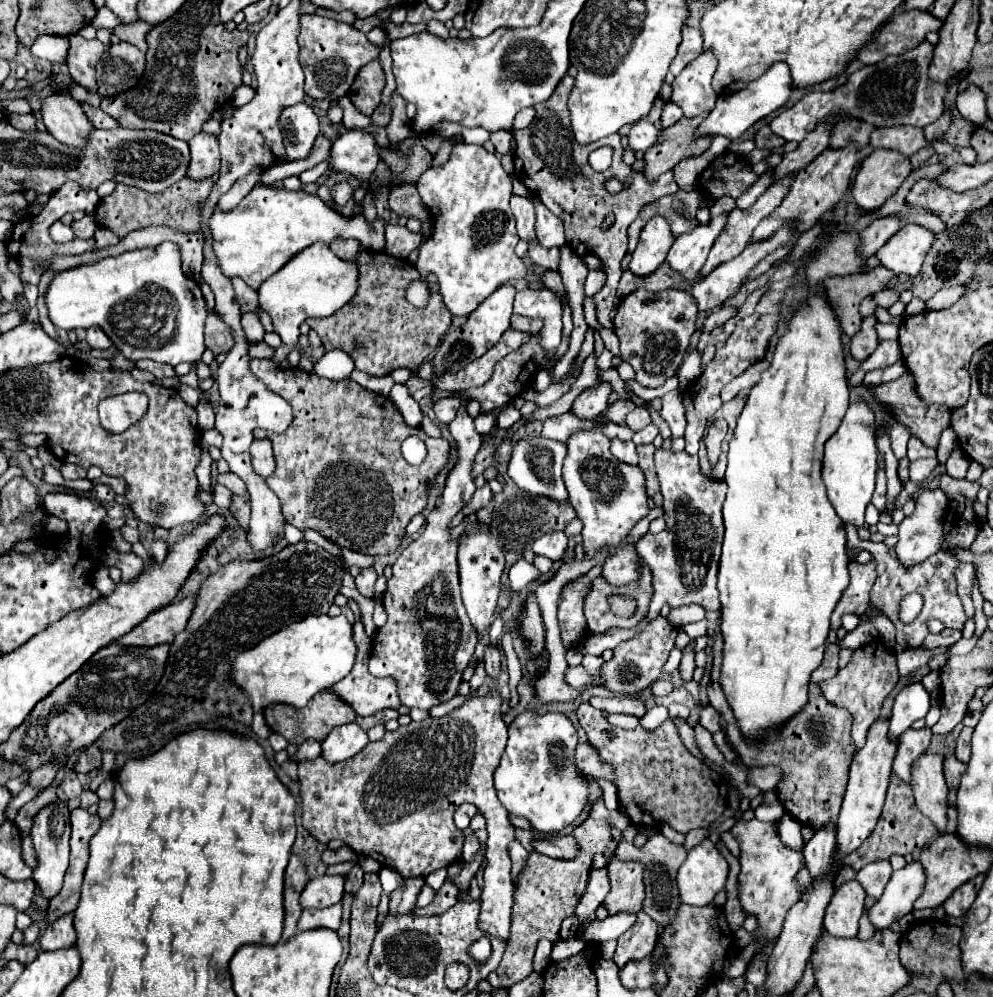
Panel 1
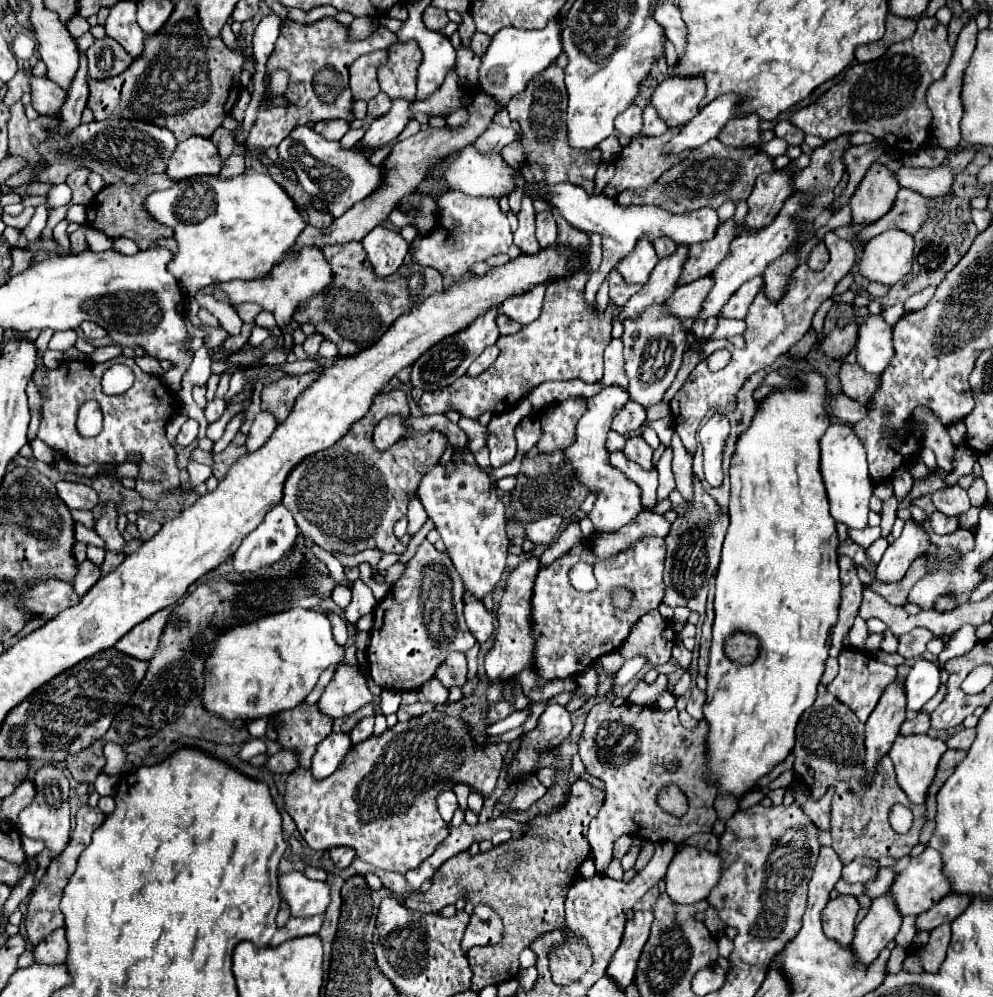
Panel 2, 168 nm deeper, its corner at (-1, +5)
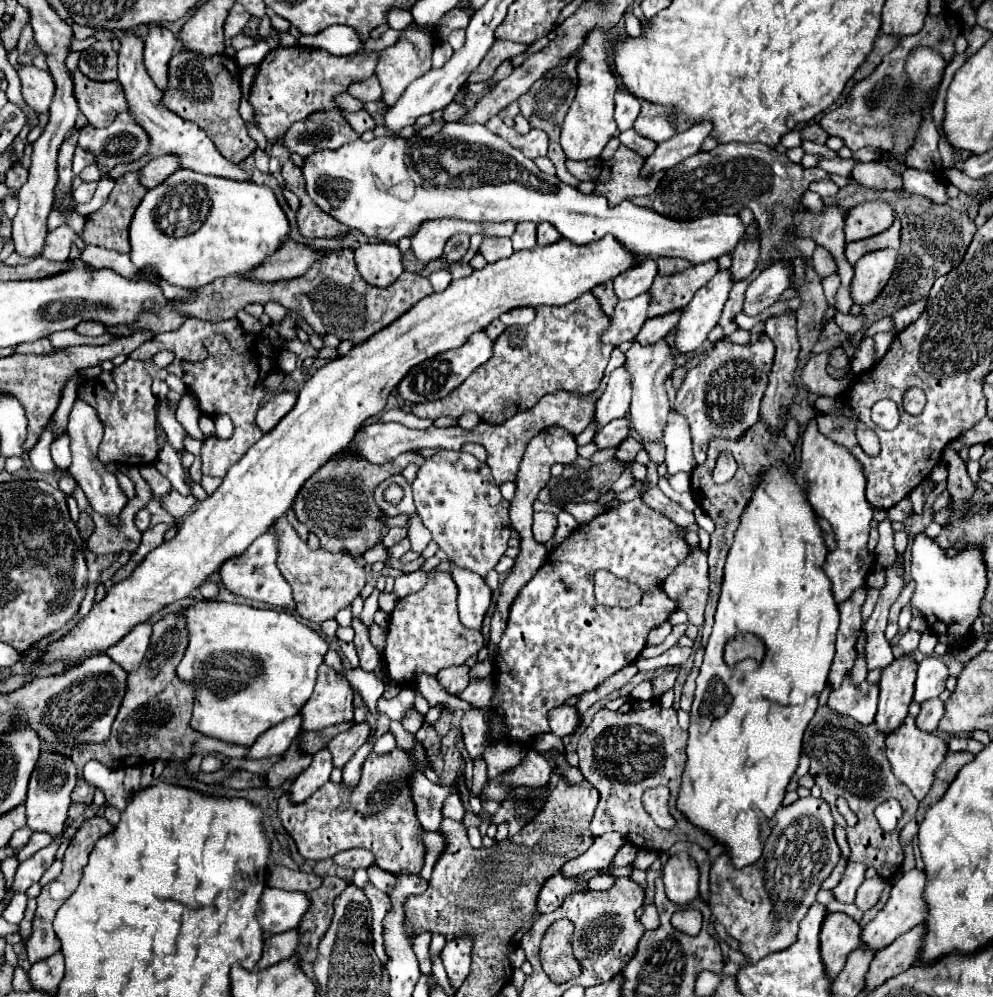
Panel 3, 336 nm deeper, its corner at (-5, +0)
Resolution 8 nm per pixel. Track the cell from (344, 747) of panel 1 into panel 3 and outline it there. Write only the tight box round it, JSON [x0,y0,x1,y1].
[288,748,332,804]

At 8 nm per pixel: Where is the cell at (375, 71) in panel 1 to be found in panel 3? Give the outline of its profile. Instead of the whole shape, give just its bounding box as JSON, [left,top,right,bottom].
[348,76,382,102]

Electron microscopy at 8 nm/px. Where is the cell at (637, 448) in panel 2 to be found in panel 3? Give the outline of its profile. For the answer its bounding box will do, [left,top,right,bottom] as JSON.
[616,436,642,462]

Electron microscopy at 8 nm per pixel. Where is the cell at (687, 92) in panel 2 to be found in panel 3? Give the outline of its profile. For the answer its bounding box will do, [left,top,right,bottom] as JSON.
[632,102,676,142]

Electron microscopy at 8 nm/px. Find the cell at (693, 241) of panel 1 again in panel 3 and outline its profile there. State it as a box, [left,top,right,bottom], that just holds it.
[600,292,648,346]

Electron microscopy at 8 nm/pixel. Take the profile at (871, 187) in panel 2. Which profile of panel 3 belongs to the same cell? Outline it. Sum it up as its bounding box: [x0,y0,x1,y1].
[846,202,894,242]

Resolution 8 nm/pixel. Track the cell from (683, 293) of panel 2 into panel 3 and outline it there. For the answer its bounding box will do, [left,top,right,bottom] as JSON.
[636,312,680,346]

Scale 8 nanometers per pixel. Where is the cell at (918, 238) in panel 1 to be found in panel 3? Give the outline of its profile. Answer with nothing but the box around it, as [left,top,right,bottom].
[852,250,896,304]

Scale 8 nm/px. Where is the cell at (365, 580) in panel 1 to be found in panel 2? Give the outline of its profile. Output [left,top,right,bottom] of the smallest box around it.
[344,583,378,623]

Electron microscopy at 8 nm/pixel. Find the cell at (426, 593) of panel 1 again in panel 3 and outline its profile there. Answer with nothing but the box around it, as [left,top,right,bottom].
[384,574,484,686]

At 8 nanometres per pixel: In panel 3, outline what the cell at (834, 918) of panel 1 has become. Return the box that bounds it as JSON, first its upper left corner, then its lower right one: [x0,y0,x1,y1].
[820,914,860,980]

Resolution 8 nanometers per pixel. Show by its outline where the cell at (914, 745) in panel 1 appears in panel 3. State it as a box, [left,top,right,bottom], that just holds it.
[916,698,944,732]

